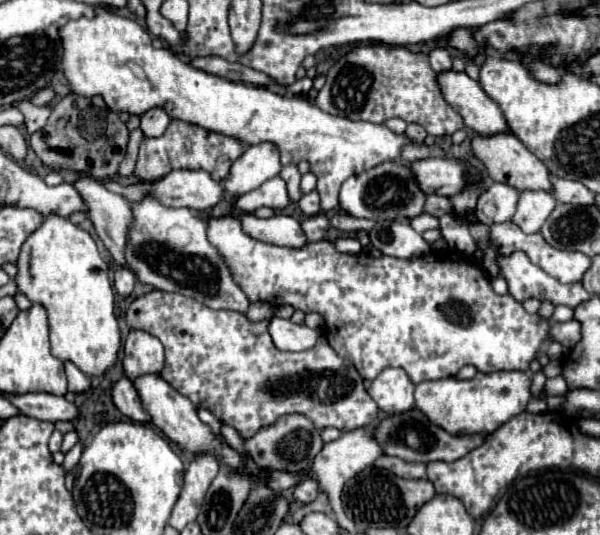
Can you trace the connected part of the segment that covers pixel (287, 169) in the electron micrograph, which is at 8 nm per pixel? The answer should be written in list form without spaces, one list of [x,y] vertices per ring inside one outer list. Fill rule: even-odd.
[[[297,164],[283,166],[283,170],[281,170],[279,176],[287,182],[287,188],[289,188],[289,196],[291,196],[291,200],[299,200],[299,198],[301,198],[301,190],[299,190],[301,174],[299,174],[299,170],[297,170]]]

